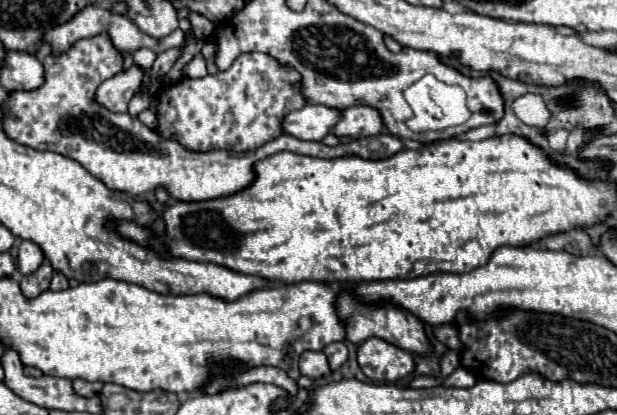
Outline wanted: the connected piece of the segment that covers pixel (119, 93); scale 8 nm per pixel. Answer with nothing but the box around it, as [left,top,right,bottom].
[97,64,143,112]

